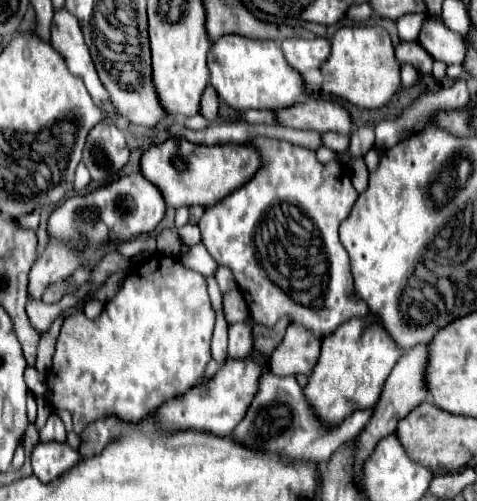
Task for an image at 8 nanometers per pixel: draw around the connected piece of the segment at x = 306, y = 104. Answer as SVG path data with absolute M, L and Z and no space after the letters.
M304 98L302 102L276 112L282 126L298 130L316 130L320 134L324 132L338 132L346 136L352 134L350 112L334 100Z

